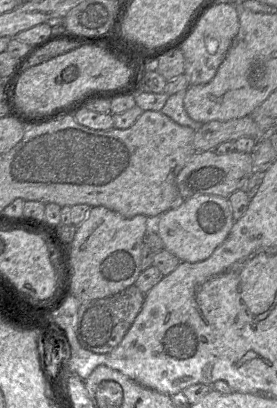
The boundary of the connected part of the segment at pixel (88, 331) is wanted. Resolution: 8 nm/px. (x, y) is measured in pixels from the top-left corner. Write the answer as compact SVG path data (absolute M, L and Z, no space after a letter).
M134 284L109 297L79 303L76 316L76 337L80 346L98 354L110 353L123 339L138 315L144 295Z

